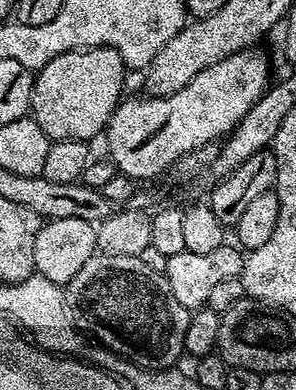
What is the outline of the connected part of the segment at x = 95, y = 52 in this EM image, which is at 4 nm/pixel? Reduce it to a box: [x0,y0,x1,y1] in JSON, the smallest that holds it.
[30,46,128,143]

